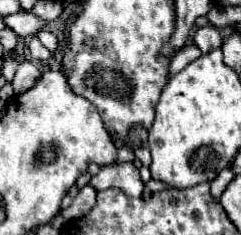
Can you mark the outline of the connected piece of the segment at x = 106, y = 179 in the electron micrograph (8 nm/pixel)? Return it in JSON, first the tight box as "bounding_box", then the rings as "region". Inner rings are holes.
{"bounding_box":[89,162,143,196],"region":[[[127,162],[127,164],[111,164],[99,170],[97,176],[89,182],[95,190],[107,190],[107,188],[121,188],[129,196],[141,196],[143,194],[143,182],[139,178],[139,170]]]}

